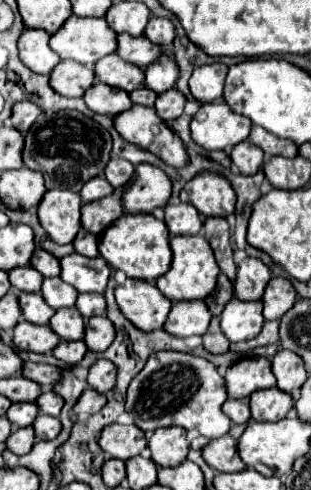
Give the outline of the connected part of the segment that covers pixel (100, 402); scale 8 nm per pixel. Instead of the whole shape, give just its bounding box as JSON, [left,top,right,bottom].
[73,387,107,415]

